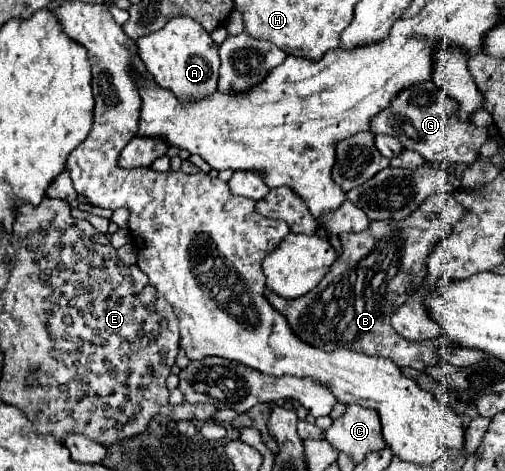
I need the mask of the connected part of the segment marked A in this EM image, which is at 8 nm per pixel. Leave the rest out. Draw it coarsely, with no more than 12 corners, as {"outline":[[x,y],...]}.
{"outline":[[175,17],[137,49],[181,101],[215,93],[219,53],[197,21]]}

